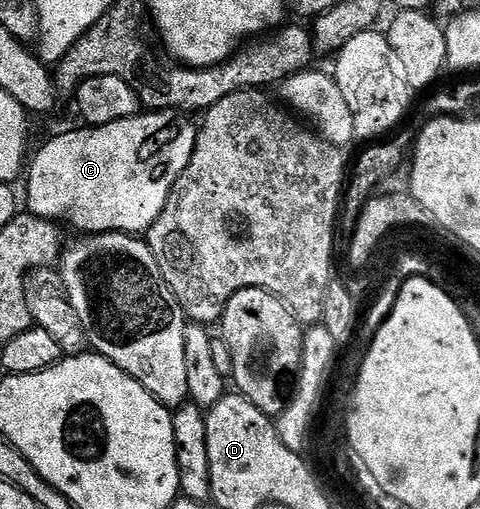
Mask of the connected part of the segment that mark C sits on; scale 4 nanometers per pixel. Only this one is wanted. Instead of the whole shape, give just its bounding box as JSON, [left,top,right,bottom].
[27,111,198,233]

